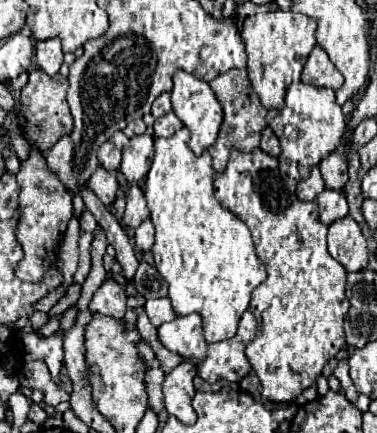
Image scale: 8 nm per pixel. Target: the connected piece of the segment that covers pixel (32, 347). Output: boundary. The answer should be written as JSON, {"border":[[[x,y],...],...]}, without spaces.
{"border":[[[29,332],[20,338],[20,346],[24,350],[24,360],[42,360],[46,362],[52,382],[60,386],[60,368],[64,360],[64,332],[56,332],[48,338],[39,338],[35,332]]]}

